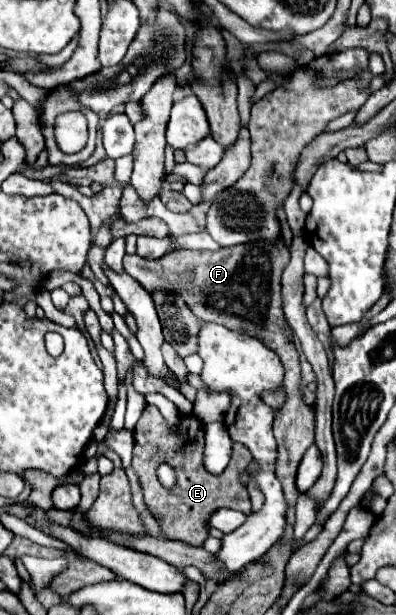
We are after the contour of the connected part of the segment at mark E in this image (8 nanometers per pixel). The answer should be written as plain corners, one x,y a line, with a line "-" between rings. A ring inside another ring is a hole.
147,406
133,430
135,434
135,448
133,448
133,468
141,480
141,486
143,486
143,496
145,496
145,502
147,506
151,508
151,512
155,516
161,516
161,530
165,532
167,538
171,540
183,540
191,546
201,546
201,540
207,538
207,522
209,522
209,516
211,512
215,512
217,508
233,508
233,510
239,510
243,514
251,514
251,500
249,500
249,494
247,494
247,488
241,484
241,472
245,468
239,468
239,448
245,448
243,444
239,442
233,442
233,448
231,448
231,460
227,464
227,468
221,472
221,474
211,474
205,464
203,464
203,452
205,452
205,438
203,438
203,424
195,418
195,416
187,416
187,418
181,418
179,426
177,428
169,428
161,416
161,412
157,410
157,406
-
159,462
169,462
175,472
177,472
177,488
175,492
169,492
165,490
157,476
155,476
155,468

